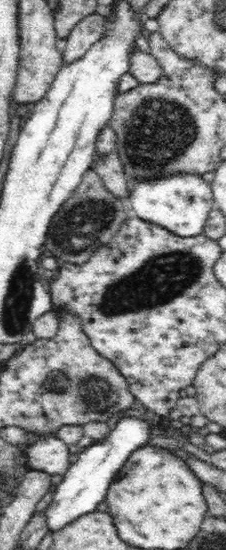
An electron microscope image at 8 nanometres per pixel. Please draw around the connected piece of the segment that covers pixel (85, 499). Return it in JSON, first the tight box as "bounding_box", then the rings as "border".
{"bounding_box":[44,416,153,532],"border":[[[123,416],[118,420],[115,427],[111,428],[105,436],[103,443],[89,445],[79,451],[79,460],[71,465],[62,475],[62,481],[53,494],[53,502],[44,511],[47,528],[53,532],[61,531],[67,524],[73,523],[75,519],[87,513],[95,512],[97,504],[105,500],[107,490],[111,482],[115,480],[117,472],[123,468],[127,458],[141,446],[145,446],[153,435],[152,426],[141,417]]]}

